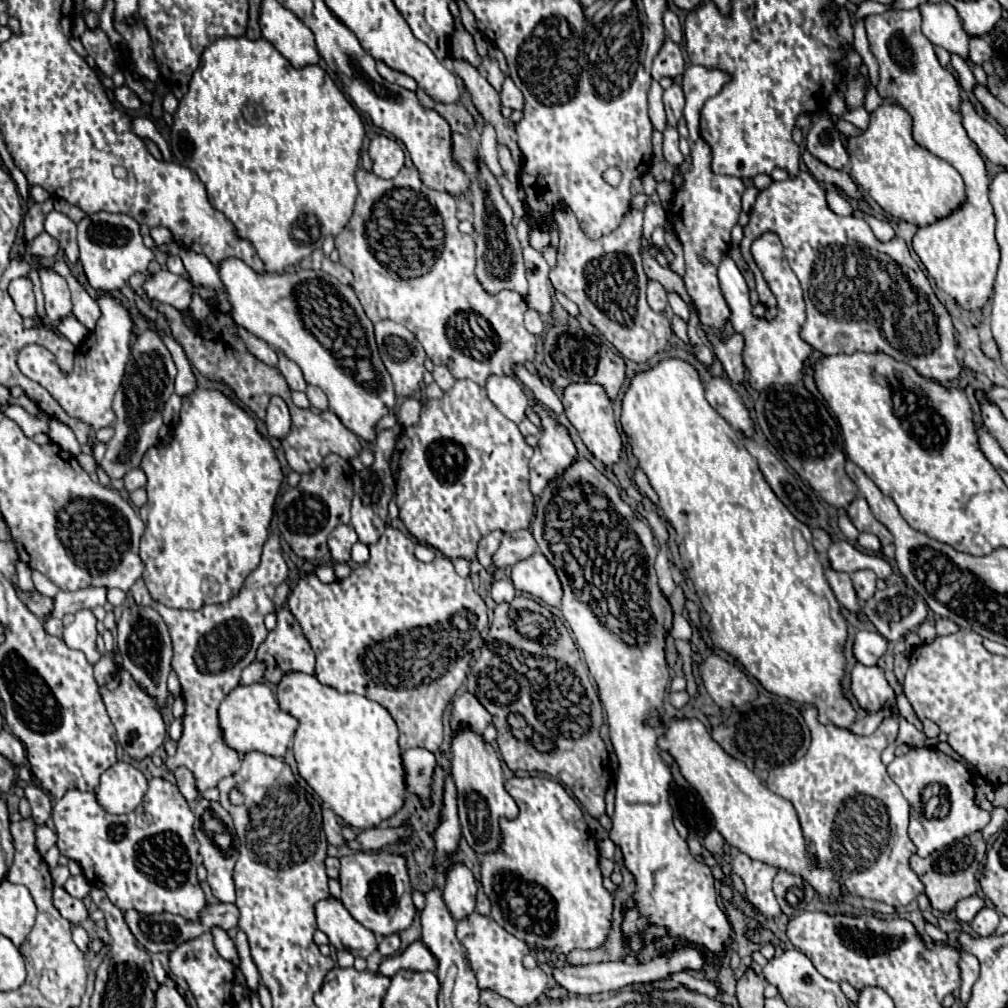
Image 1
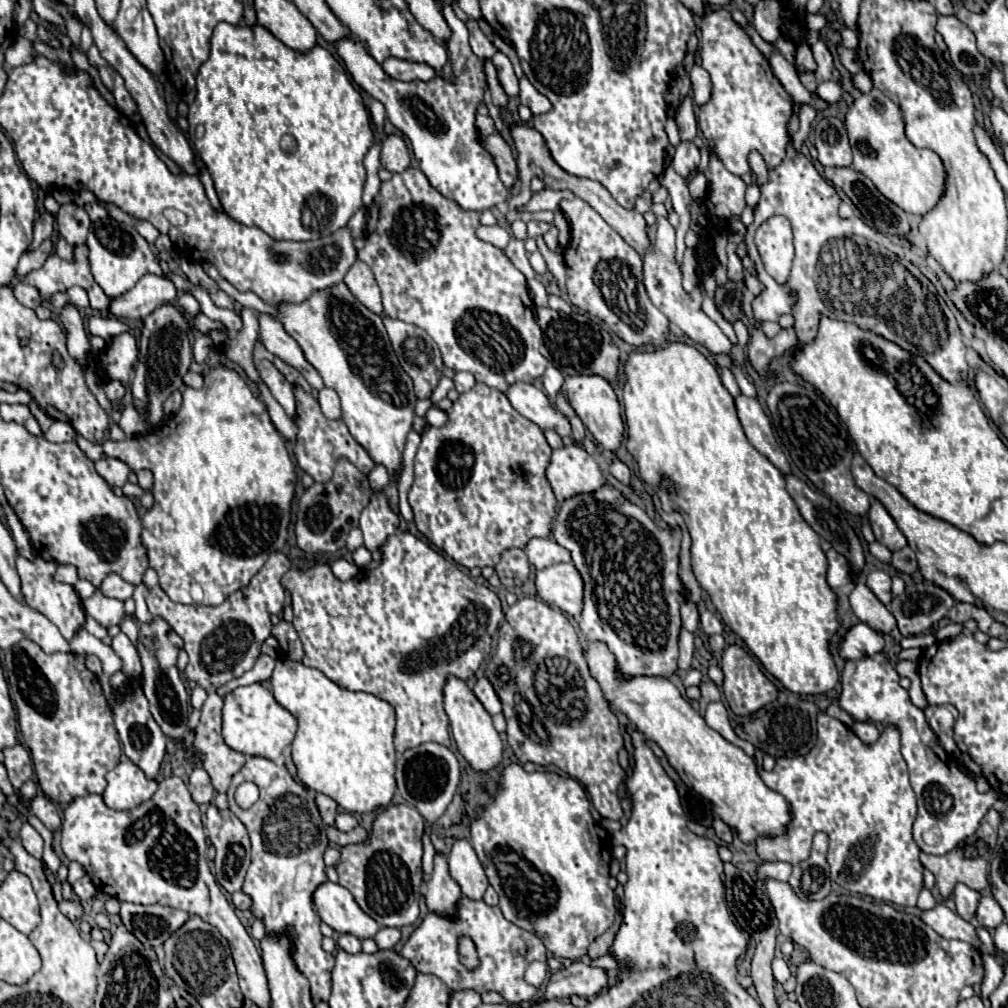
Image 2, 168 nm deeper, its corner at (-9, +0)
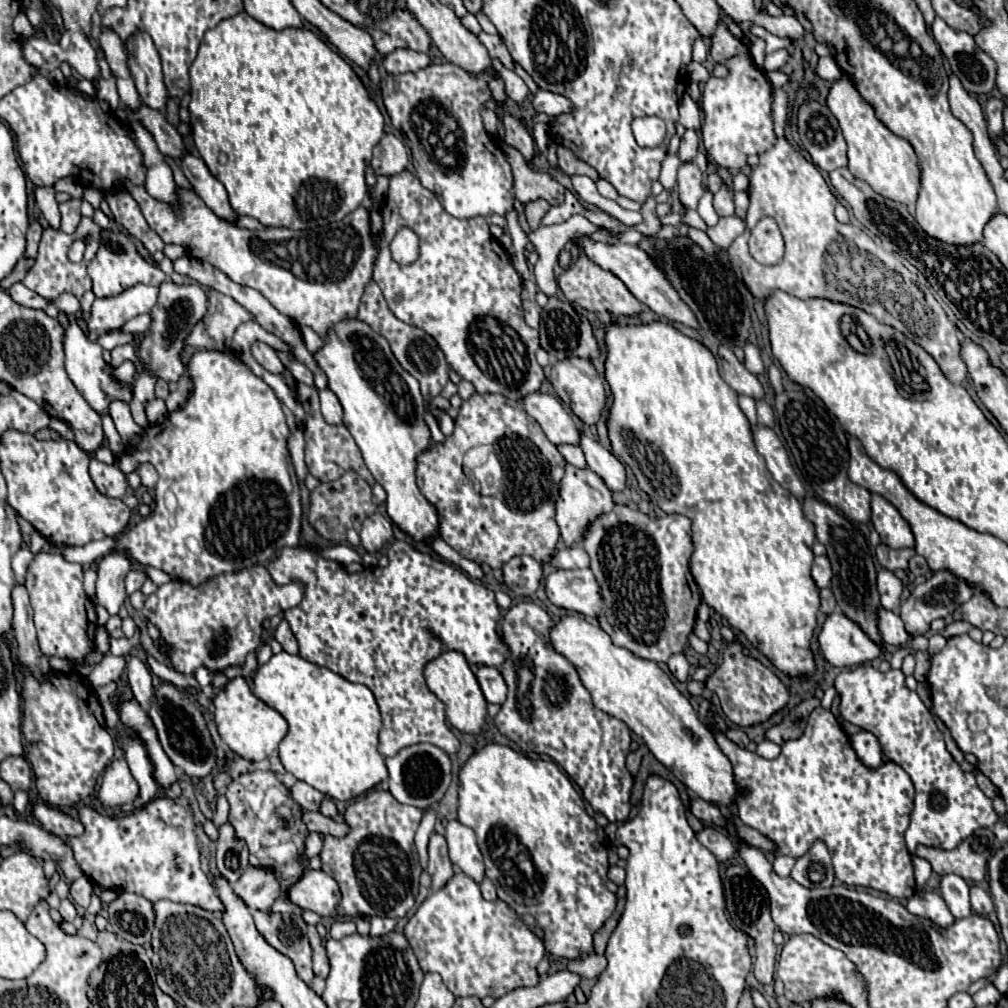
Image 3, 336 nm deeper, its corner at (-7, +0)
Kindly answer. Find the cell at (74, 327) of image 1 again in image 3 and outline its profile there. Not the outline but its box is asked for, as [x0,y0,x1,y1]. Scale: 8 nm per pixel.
[122,314,150,334]

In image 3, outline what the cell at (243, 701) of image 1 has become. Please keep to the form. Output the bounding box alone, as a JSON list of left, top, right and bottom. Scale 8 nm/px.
[214,676,288,760]

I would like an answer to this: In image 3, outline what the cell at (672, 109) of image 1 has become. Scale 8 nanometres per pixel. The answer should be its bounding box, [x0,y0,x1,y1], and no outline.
[678,130,700,162]

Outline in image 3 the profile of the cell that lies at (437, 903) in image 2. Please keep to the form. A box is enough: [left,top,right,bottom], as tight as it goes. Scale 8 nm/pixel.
[428,832,454,890]

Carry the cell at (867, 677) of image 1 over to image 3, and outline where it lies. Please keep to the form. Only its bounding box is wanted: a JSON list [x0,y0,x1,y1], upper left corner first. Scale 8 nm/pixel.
[834,662,998,854]

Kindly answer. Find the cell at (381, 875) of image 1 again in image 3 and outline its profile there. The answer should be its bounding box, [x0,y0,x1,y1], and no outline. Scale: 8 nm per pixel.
[320,788,422,918]

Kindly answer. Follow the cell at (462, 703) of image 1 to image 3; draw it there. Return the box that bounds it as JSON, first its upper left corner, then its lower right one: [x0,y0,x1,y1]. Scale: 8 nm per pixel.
[476,666,506,704]

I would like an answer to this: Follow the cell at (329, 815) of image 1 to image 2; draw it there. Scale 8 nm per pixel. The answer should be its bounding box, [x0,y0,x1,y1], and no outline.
[316,794,338,826]

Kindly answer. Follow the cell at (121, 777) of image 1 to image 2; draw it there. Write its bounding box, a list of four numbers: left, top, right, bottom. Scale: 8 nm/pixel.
[102,760,158,810]

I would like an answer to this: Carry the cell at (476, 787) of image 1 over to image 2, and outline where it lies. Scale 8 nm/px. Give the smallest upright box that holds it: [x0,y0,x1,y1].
[444,678,502,772]

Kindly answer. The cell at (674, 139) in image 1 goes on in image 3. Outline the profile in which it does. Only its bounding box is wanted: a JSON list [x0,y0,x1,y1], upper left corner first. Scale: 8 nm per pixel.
[678,162,704,208]

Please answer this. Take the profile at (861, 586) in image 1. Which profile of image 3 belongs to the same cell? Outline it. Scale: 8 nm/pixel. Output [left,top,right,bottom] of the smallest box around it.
[878,570,904,612]

